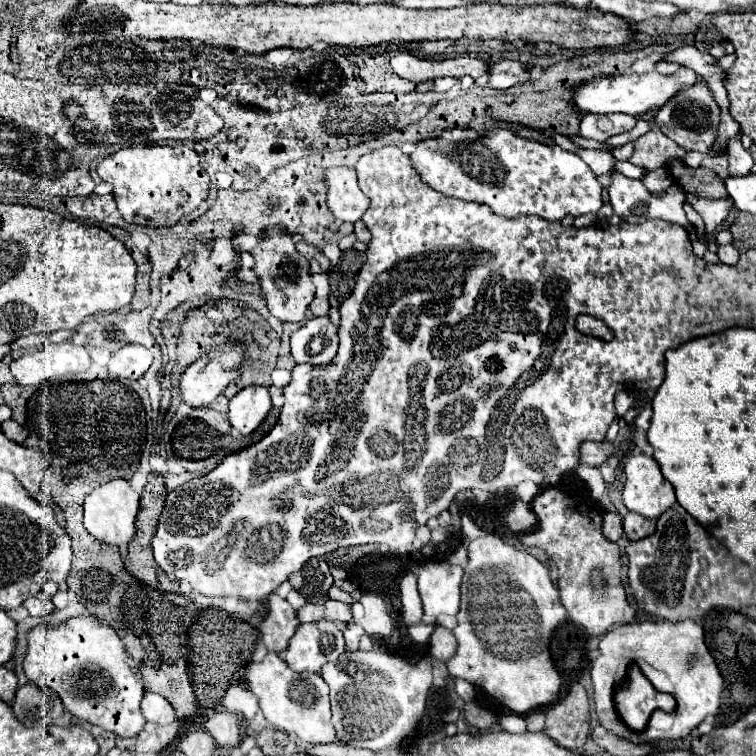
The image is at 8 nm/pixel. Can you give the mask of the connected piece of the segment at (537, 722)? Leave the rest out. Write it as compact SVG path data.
M534 710L526 716L526 722L528 722L528 730L530 732L538 732L538 730L544 730L544 710Z

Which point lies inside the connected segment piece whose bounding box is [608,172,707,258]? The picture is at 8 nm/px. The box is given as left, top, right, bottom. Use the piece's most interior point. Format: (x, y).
(631, 201)

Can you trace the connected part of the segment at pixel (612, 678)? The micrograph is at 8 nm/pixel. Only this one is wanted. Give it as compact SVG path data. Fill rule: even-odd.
M646 620L622 624L600 638L598 658L592 660L592 684L594 684L594 708L608 732L630 740L634 744L656 744L658 740L680 740L686 738L708 714L716 714L720 708L720 696L724 692L724 678L704 642L704 630L694 620L670 622L670 620ZM636 662L648 680L660 690L670 692L678 708L672 714L656 710L646 726L646 732L632 732L616 716L612 694L616 684L624 678L628 664Z

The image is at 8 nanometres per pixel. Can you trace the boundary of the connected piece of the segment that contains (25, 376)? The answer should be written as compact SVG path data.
M72 342L46 344L34 352L26 352L10 362L10 372L18 384L40 384L50 378L82 372L90 366L84 346Z

